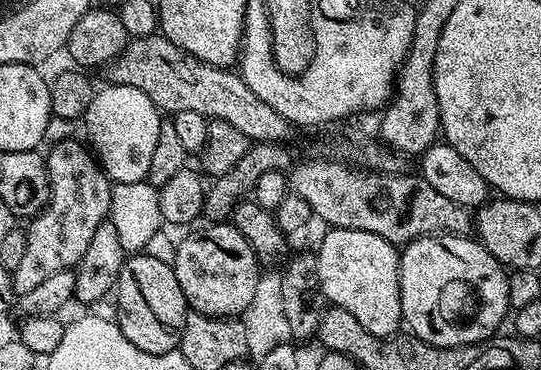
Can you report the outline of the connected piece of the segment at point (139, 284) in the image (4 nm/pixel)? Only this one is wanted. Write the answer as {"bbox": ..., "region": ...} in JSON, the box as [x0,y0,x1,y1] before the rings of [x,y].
{"bbox":[115,253,191,354],"region":[[[130,253],[126,257],[115,287],[115,321],[135,348],[152,354],[166,354],[180,347],[181,333],[191,311],[183,296],[183,288],[179,288],[179,280],[175,280],[172,265],[149,253]]]}

